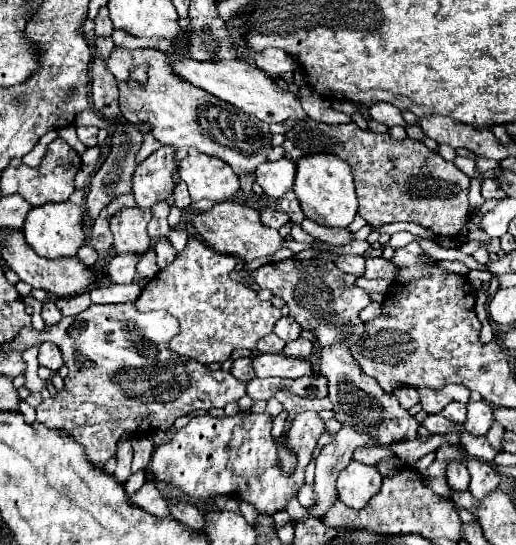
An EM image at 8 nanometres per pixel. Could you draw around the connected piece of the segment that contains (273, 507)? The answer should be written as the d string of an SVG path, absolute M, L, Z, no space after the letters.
M239 412L235 416L213 418L209 414L195 416L187 426L179 428L175 436L157 446L151 472L161 482L177 484L189 498L213 500L215 496L237 496L247 500L259 512L271 516L277 510L285 510L287 502L297 496L303 486L303 470L311 460L311 452L317 446L319 436L325 432L325 422L317 412L301 412L293 418L289 430L289 446L297 454L297 468L291 476L285 476L275 462L275 442L271 436L273 418L267 412L251 414Z

